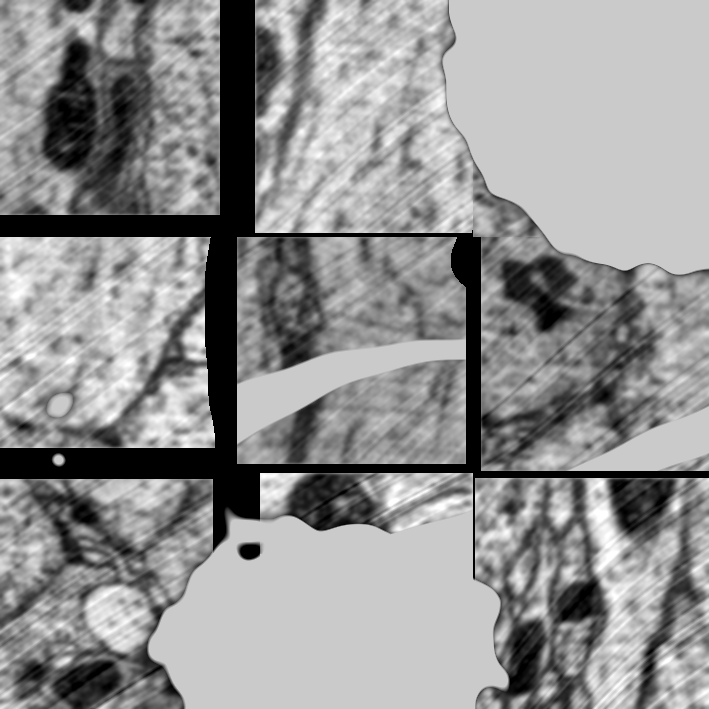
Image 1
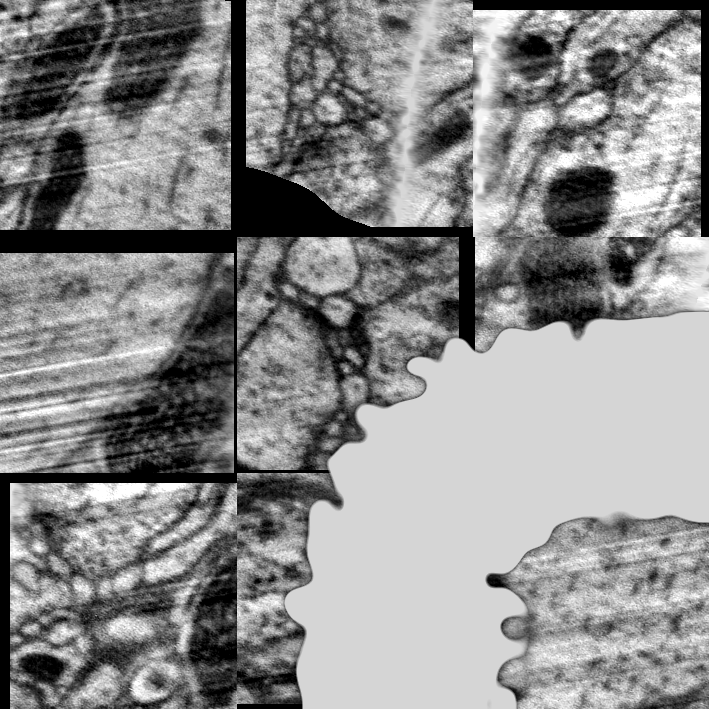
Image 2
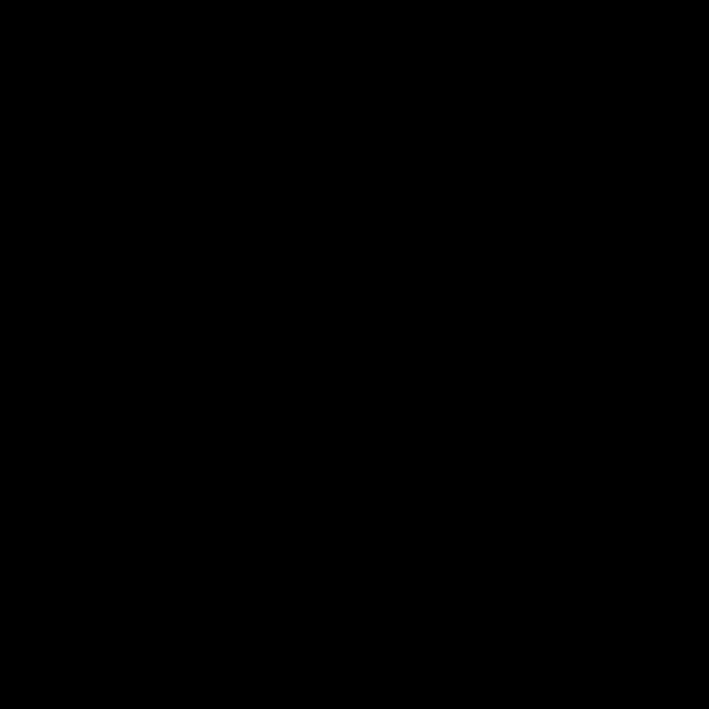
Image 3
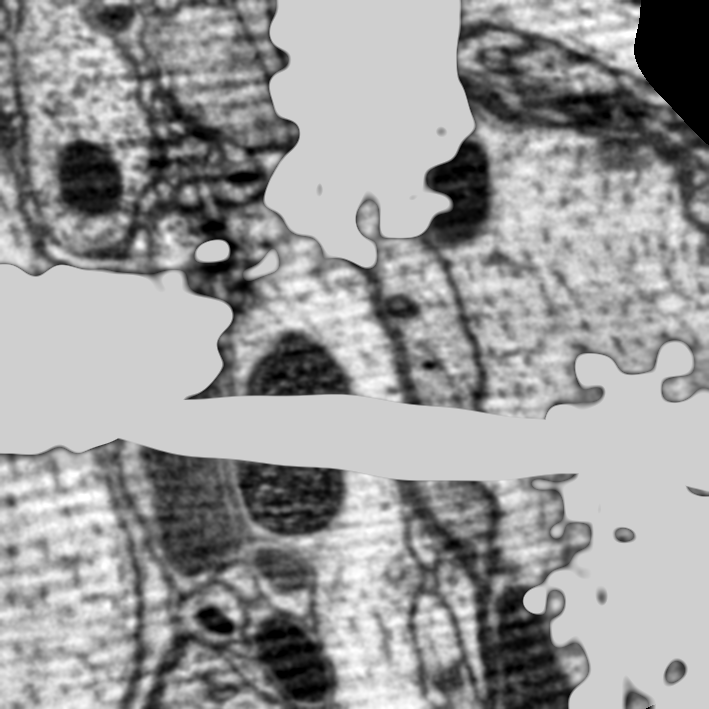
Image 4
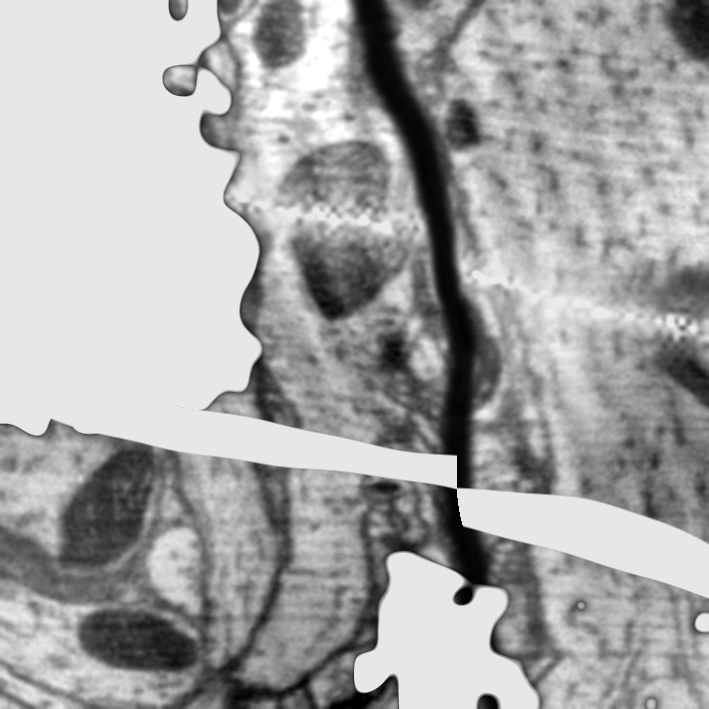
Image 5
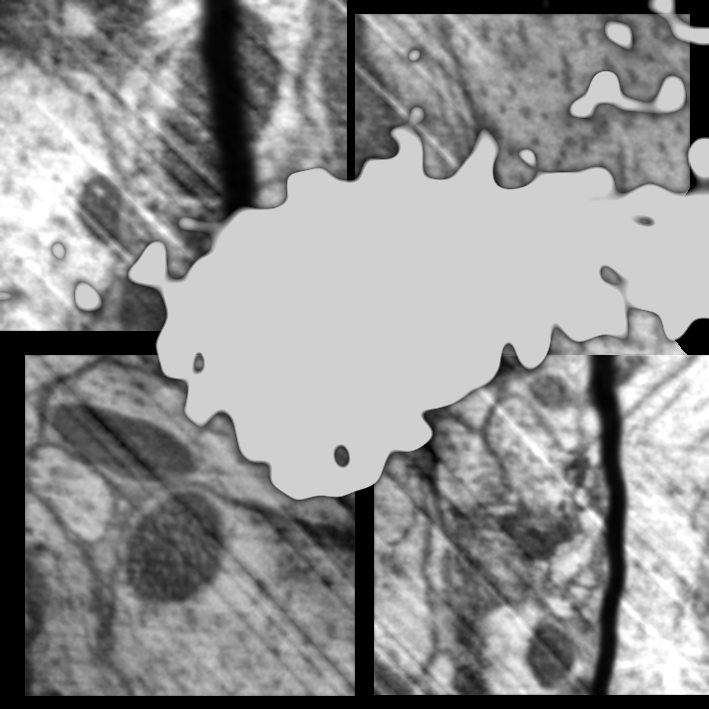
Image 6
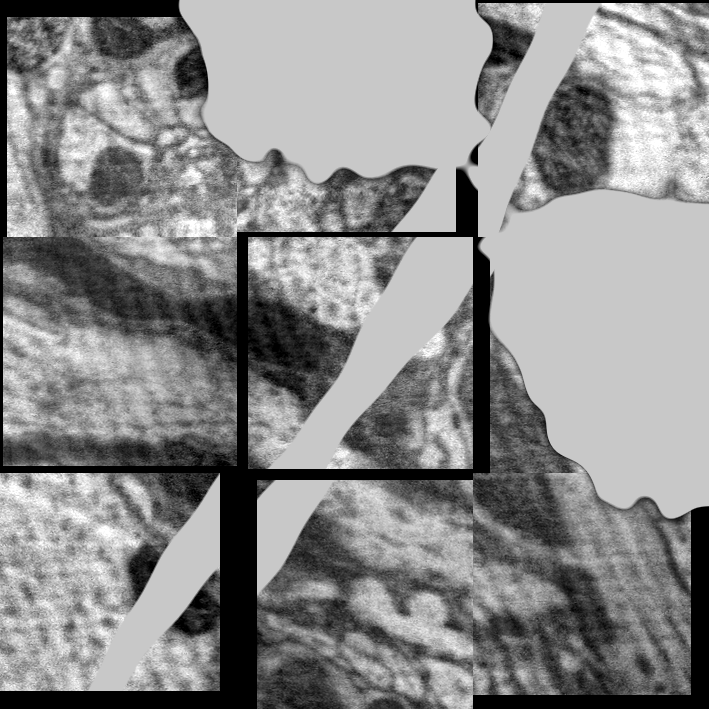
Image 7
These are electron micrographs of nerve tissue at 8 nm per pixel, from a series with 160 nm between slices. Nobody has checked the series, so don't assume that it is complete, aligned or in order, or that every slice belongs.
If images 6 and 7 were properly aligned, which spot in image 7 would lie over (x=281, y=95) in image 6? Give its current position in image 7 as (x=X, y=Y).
(x=436, y=442)

